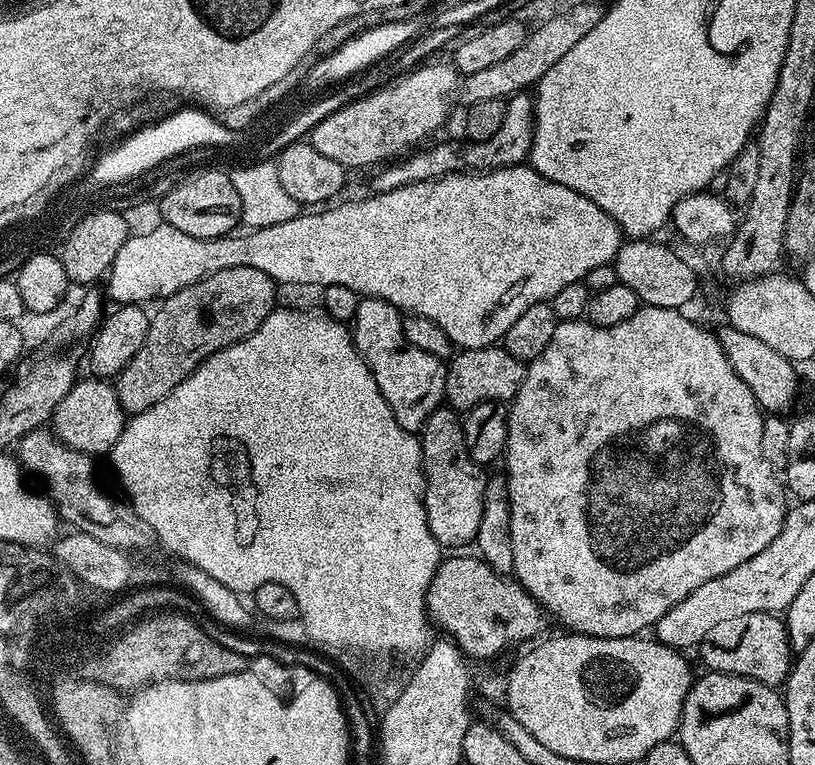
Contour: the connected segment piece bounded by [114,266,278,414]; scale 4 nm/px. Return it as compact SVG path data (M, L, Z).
M230 266L230 270L218 270L218 274L210 274L178 290L173 296L164 297L157 307L161 308L151 313L142 350L138 350L136 357L115 377L116 397L125 413L145 412L150 406L162 402L162 398L166 398L166 394L182 383L203 360L258 331L277 307L276 291L276 281L262 274L262 270L254 270L254 266Z

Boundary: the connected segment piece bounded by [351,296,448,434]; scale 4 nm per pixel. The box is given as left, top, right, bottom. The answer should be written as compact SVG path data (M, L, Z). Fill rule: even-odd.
M379 296L361 299L351 333L398 424L410 433L419 433L430 414L445 403L448 372L445 361L434 358L434 354L426 354L426 350L418 350L418 346L406 338L400 309Z

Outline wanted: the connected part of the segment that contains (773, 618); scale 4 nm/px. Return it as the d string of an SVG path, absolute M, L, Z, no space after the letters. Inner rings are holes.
M755 612L754 614L741 614L739 618L730 618L721 622L719 626L710 629L710 634L698 646L698 653L704 659L704 668L714 672L729 672L735 676L745 676L763 684L780 686L787 681L788 673L792 671L794 653L788 645L788 631L783 619L770 612Z

